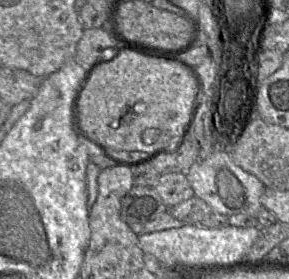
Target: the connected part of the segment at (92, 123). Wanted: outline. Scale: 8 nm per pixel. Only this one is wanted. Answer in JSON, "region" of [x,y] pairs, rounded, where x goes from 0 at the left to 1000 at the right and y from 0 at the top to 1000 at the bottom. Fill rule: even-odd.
{"region":[[[429,183],[318,265],[277,351],[266,452],[384,545],[526,545],[619,502],[657,423],[671,337],[668,276],[616,226]]]}

